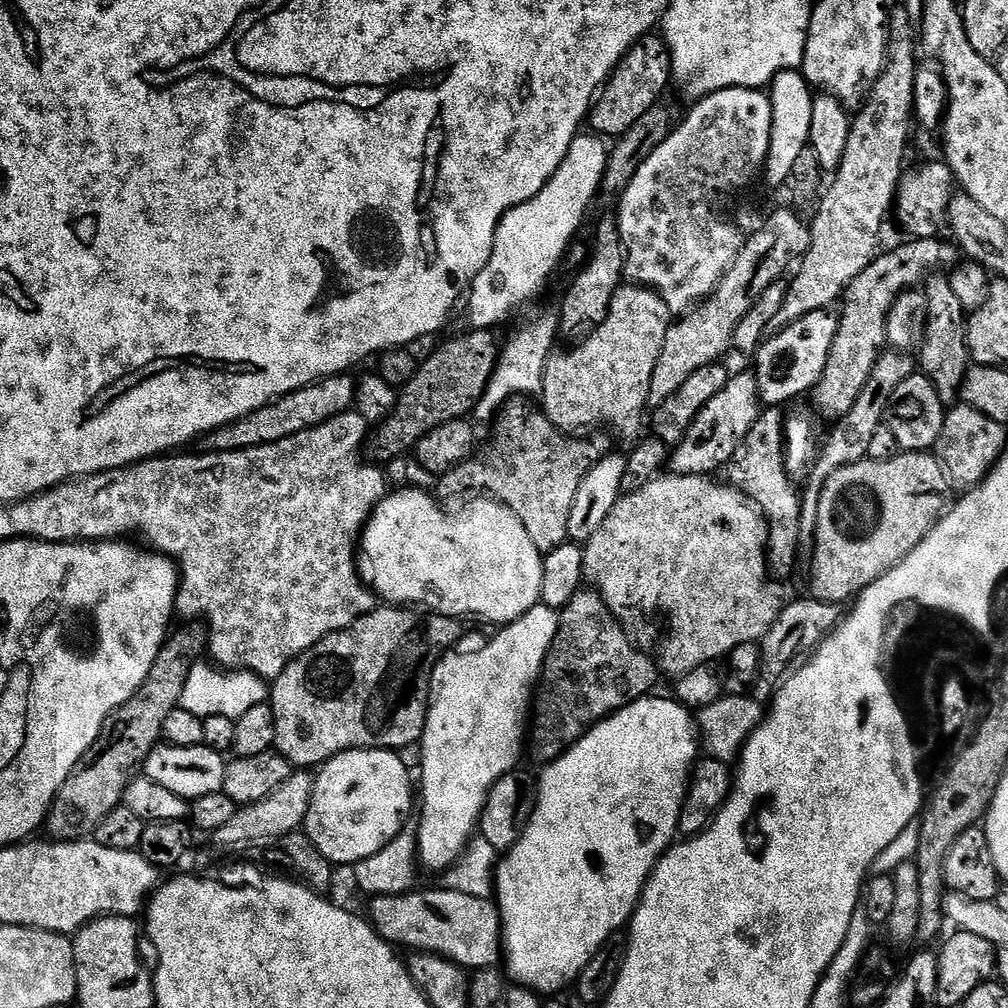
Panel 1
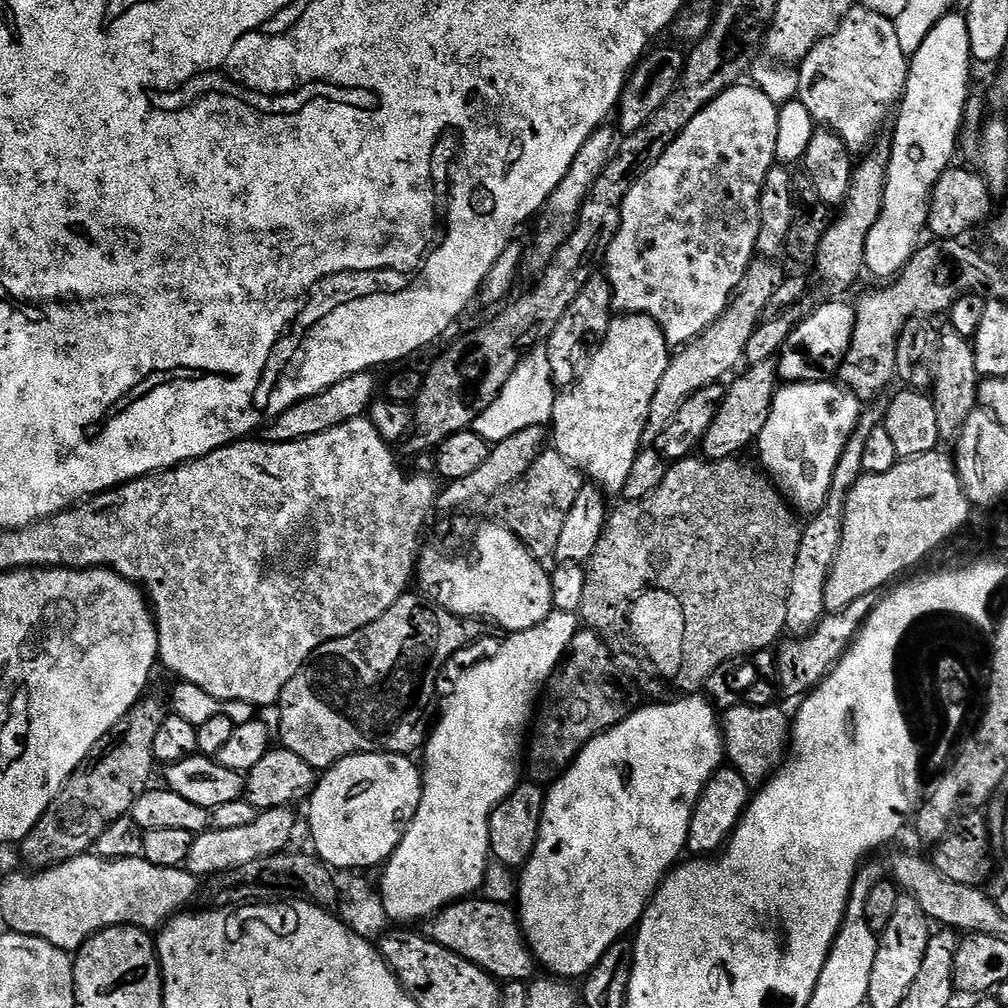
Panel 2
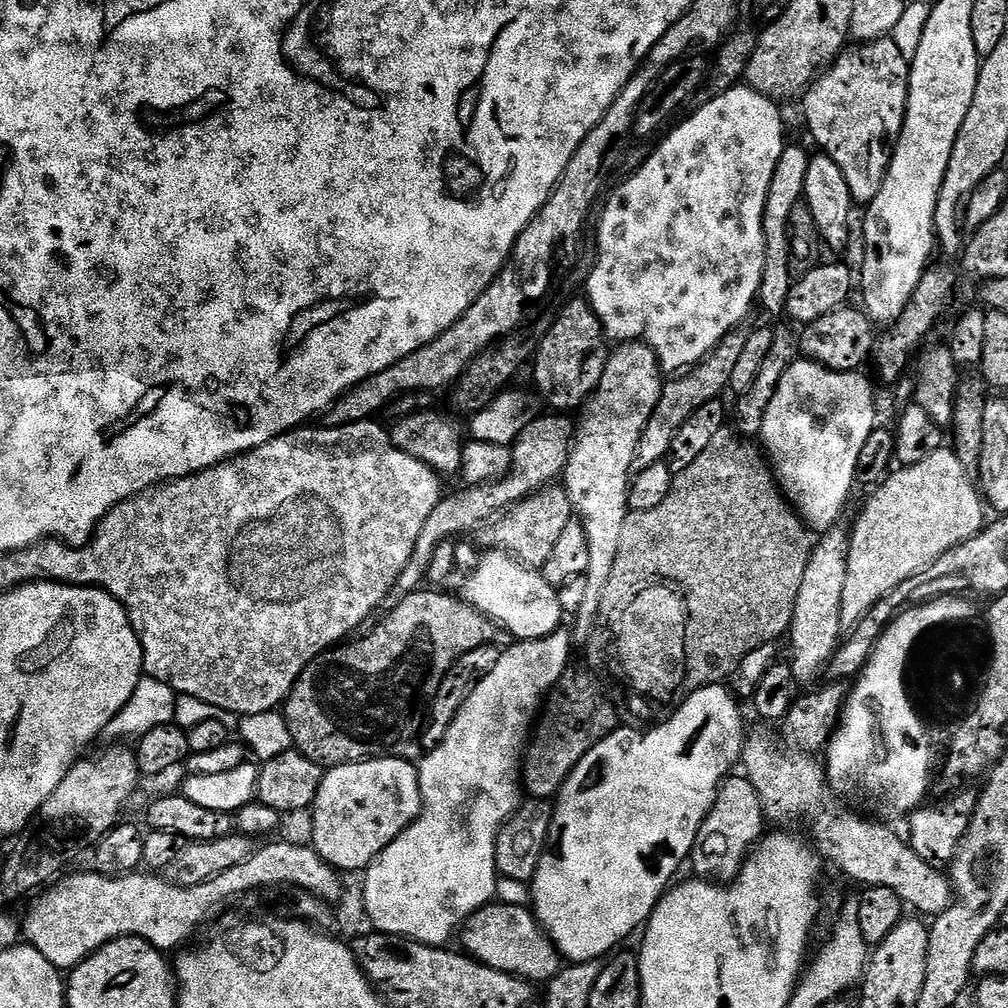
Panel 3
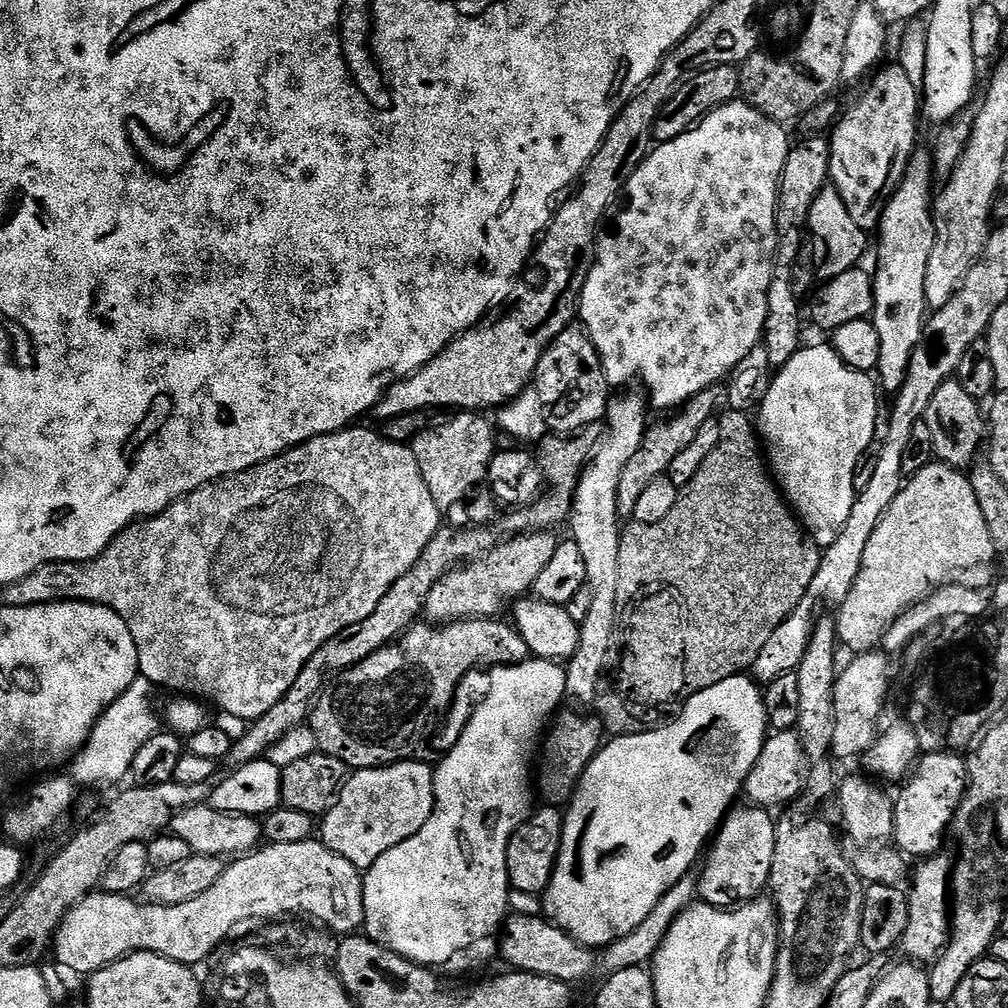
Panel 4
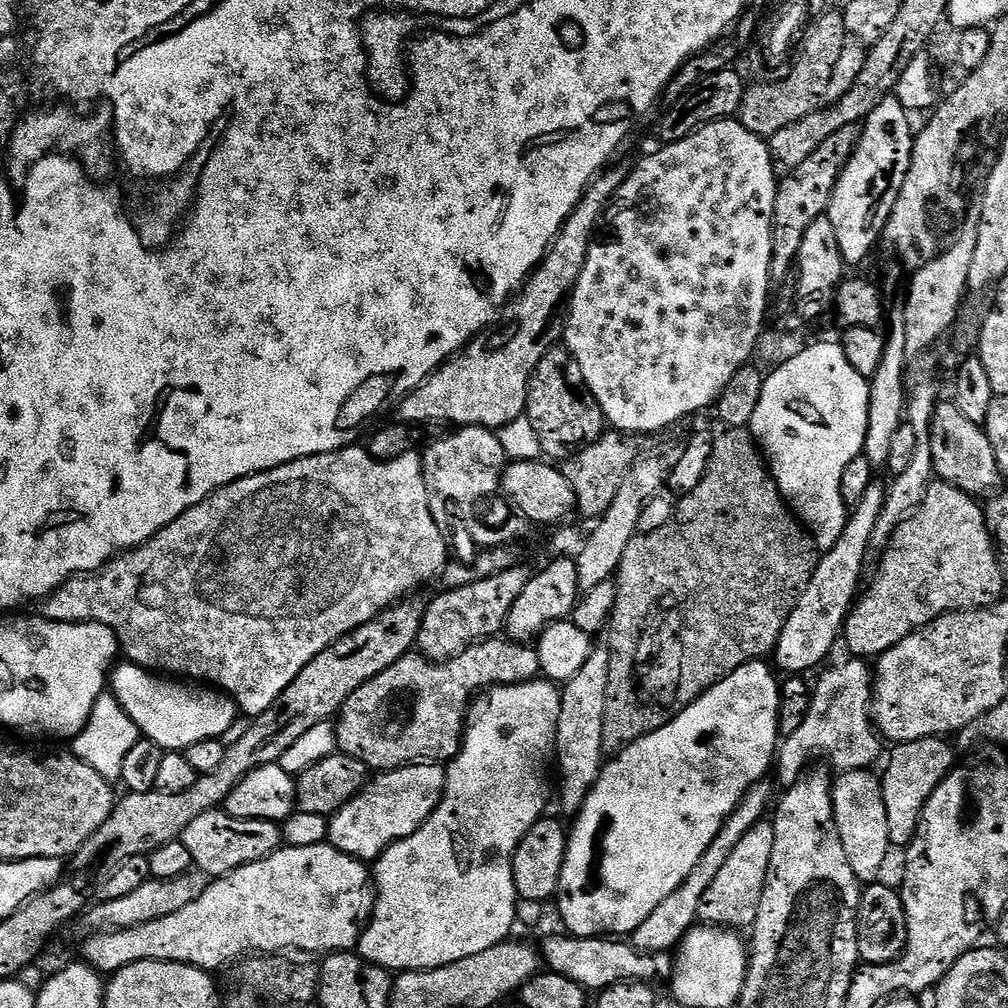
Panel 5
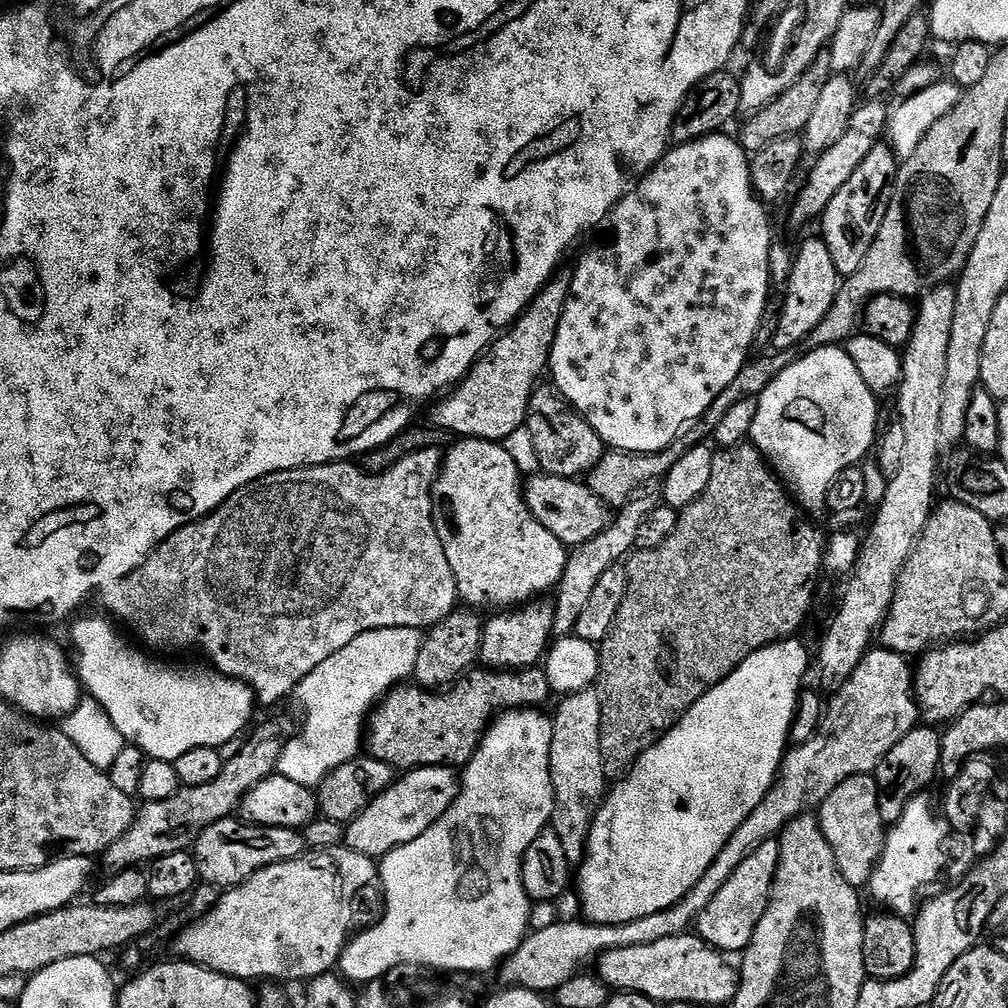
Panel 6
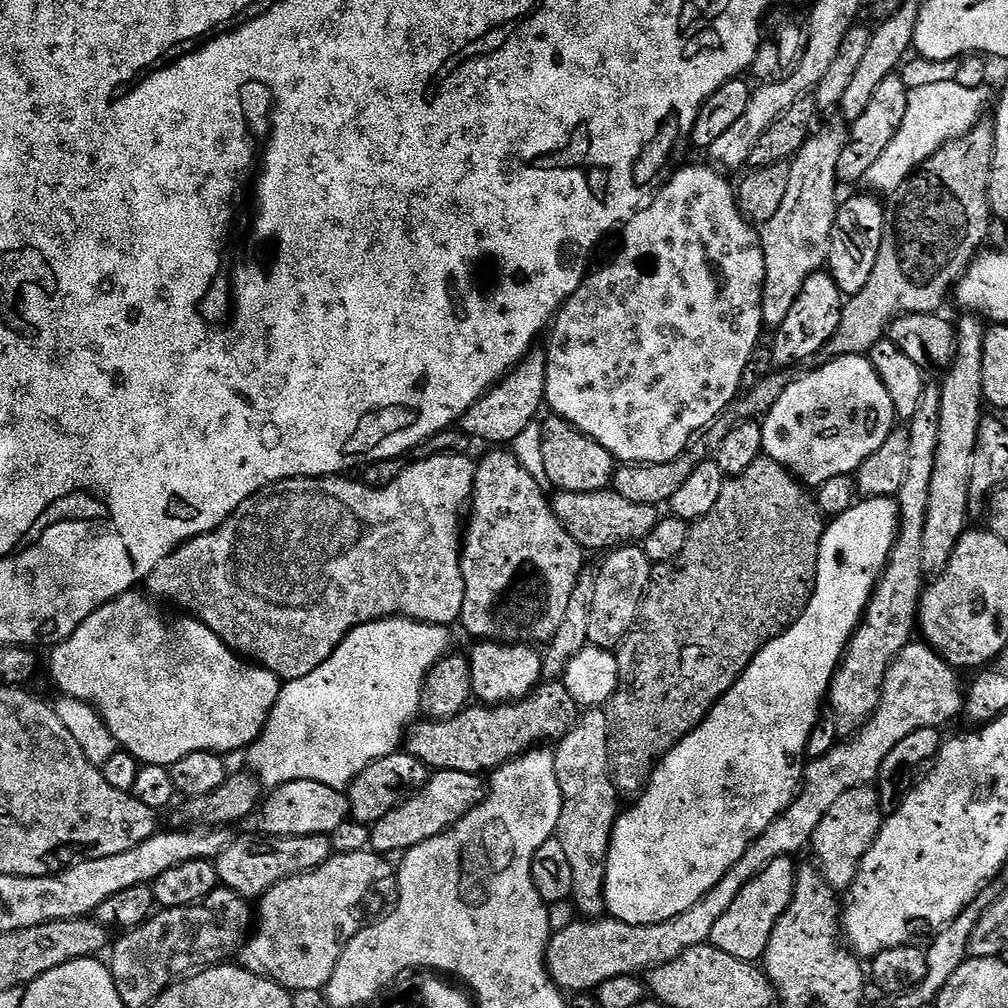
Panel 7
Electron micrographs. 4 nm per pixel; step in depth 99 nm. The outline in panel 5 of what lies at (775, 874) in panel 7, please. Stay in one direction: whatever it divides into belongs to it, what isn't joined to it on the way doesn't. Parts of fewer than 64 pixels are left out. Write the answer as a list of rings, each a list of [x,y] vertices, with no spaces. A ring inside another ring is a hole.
[[[771,823],[755,824],[743,836],[742,842],[734,846],[726,866],[722,866],[722,871],[718,873],[718,878],[714,878],[710,890],[706,890],[702,906],[698,906],[700,920],[705,925],[725,930],[751,929],[758,918],[758,906],[762,902],[762,890],[766,886],[770,854],[774,854],[774,830]]]

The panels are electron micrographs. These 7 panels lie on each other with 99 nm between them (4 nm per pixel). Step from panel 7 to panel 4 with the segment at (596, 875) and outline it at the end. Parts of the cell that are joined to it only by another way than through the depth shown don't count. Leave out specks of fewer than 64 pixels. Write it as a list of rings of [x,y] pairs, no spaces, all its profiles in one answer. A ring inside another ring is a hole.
[[[639,391],[628,392],[625,396],[613,395],[608,402],[606,425],[608,429],[590,459],[585,463],[584,471],[572,499],[571,539],[575,540],[578,550],[582,550],[582,562],[586,562],[586,584],[592,589],[590,614],[580,623],[580,641],[578,650],[566,662],[567,699],[577,700],[580,704],[591,705],[596,693],[602,687],[600,675],[604,672],[604,663],[608,660],[608,651],[614,648],[616,627],[616,587],[618,586],[618,550],[622,522],[617,510],[618,478],[622,478],[622,469],[626,462],[634,458],[634,450],[642,446],[644,434],[649,427],[649,405]]]

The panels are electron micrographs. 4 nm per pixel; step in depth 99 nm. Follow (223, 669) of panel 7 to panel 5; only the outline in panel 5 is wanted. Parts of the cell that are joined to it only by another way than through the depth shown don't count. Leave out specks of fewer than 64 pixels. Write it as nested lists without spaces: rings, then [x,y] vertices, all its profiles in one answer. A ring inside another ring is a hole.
[[[131,662],[115,665],[110,676],[110,692],[136,724],[139,735],[170,752],[183,752],[185,748],[194,746],[194,742],[227,737],[227,732],[238,717],[236,702],[231,696],[208,686],[189,686],[153,674]]]

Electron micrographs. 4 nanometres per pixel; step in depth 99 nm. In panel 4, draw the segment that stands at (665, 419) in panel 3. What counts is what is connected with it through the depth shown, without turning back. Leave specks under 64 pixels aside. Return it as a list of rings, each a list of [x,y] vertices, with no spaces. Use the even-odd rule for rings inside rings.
[[[708,388],[704,392],[699,392],[692,396],[685,404],[680,405],[671,413],[669,420],[660,420],[651,425],[645,431],[642,446],[634,450],[634,458],[626,462],[626,467],[622,469],[622,478],[618,478],[618,500],[616,502],[619,515],[624,518],[631,517],[638,497],[643,493],[644,487],[654,478],[665,475],[668,467],[678,454],[690,446],[690,442],[698,436],[698,430],[707,419],[715,417],[718,412],[716,408],[716,388]],[[656,424],[656,425],[655,425]]]

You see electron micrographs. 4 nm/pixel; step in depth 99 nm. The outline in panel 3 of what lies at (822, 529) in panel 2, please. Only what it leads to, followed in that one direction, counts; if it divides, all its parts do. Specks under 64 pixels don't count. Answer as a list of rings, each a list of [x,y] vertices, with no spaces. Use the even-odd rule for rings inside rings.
[[[844,522],[835,524],[815,541],[810,562],[806,562],[806,574],[802,574],[802,586],[798,589],[798,602],[794,602],[792,624],[786,633],[797,685],[812,684],[819,676],[823,677],[832,662],[832,655],[842,643],[842,589],[846,587],[848,573],[849,539],[849,525]]]

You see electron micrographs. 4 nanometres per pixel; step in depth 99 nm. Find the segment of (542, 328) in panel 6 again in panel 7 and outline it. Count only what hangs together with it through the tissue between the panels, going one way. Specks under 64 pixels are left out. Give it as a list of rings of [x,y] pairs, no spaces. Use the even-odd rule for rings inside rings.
[[[529,351],[499,384],[493,384],[480,399],[476,400],[466,410],[464,416],[460,417],[458,428],[476,440],[485,440],[488,446],[508,446],[511,440],[518,439],[531,426],[532,419],[540,412],[540,407],[543,409],[546,404],[544,398],[546,356],[543,351],[536,351]]]

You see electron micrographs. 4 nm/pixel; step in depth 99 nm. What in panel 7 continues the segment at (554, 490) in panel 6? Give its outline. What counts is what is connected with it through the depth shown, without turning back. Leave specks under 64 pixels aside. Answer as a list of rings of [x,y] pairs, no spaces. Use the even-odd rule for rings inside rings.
[[[605,490],[602,492],[562,492],[557,491],[556,497],[551,497],[552,515],[560,523],[570,538],[574,538],[585,550],[604,548],[611,550],[624,546],[632,546],[643,541],[650,530],[661,520],[662,516],[653,505],[630,502],[617,492]]]

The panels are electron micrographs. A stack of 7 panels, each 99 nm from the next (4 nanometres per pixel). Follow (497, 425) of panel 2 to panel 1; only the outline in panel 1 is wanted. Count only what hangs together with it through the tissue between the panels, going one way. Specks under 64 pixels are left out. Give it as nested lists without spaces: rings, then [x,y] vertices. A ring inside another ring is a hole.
[[[555,311],[544,312],[537,320],[530,321],[521,332],[514,333],[508,344],[506,340],[500,349],[500,361],[496,363],[484,397],[475,406],[474,416],[477,421],[491,421],[509,400],[532,398],[535,392],[536,395],[543,393],[546,362],[557,347],[556,336],[560,332],[560,322],[561,319]]]

